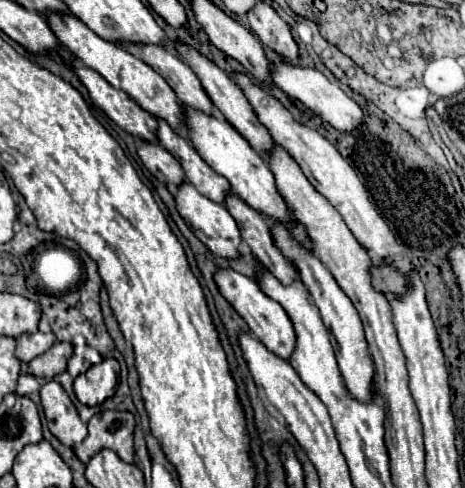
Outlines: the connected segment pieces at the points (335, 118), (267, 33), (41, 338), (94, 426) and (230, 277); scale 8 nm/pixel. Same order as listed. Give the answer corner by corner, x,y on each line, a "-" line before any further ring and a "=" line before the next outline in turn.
278,63
278,65
272,65
272,79
288,97
302,101
314,115
318,115
322,121
330,123
336,131
350,135
358,127
362,127
362,123
364,123
362,109
338,85
330,83
320,71
296,67
296,65
290,65
290,63
=
258,3
248,13
248,25
258,35
258,39
266,47
274,49
280,57
290,61
298,59
298,45
290,35
290,27
278,17
278,13
270,5
=
32,333
32,335
22,335
18,339
18,347
16,347
16,359
30,363
34,357
40,357
42,353
46,353
52,345
54,345
56,337
54,333
=
100,411
88,421
88,437
74,447
76,457
88,463
102,449
112,449
126,463
134,463
134,415
128,411
=
232,269
218,271
214,279
216,279
218,287
220,287
220,293
232,303
232,307
234,307
234,309
240,313
240,317
248,323
250,331
252,331
274,355
278,355
280,359
286,359
286,361
288,361
288,359
292,357
294,347
296,347
296,331
294,331
294,325
292,325
288,313
284,311
284,307
282,307
278,301
270,299
270,297
260,289
260,285
258,285
256,281
252,281
252,279
244,277
244,275
240,275
240,273
232,271

